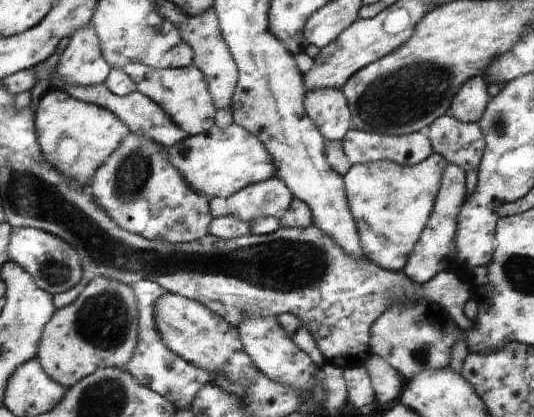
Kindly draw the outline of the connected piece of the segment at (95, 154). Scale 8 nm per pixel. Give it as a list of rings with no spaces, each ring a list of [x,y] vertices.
[[[62,89],[46,90],[36,108],[36,140],[44,160],[68,180],[72,178],[87,188],[96,170],[104,166],[128,134],[132,134],[131,129],[110,109],[72,98]]]

